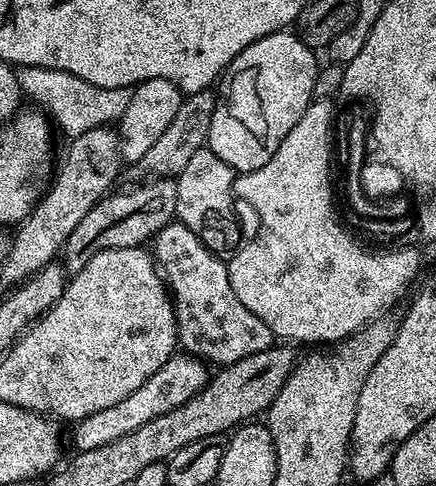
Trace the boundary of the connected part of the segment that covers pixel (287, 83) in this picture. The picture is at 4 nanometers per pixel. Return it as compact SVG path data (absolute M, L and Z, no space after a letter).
M284 30L245 46L233 58L221 80L223 89L217 92L206 147L236 174L265 166L277 154L281 138L297 126L297 118L316 99L315 83L321 64L315 61L315 56L313 49L294 31Z

